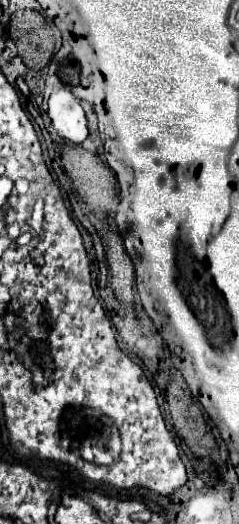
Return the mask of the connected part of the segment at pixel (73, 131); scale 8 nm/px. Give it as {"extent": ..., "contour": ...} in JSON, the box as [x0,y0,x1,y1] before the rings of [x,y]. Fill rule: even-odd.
{"extent":[47,89,89,143],"contour":[[[57,89],[51,93],[47,115],[63,139],[71,143],[83,143],[87,139],[89,129],[85,111],[69,89]]]}

